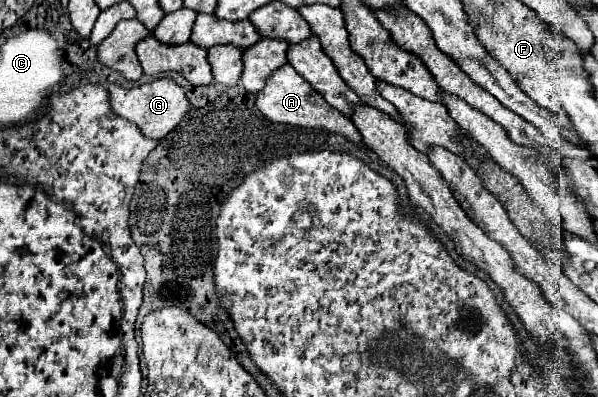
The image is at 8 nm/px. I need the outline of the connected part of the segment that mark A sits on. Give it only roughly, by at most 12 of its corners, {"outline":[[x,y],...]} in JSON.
{"outline":[[288,63],[266,79],[256,107],[274,123],[360,131]]}

